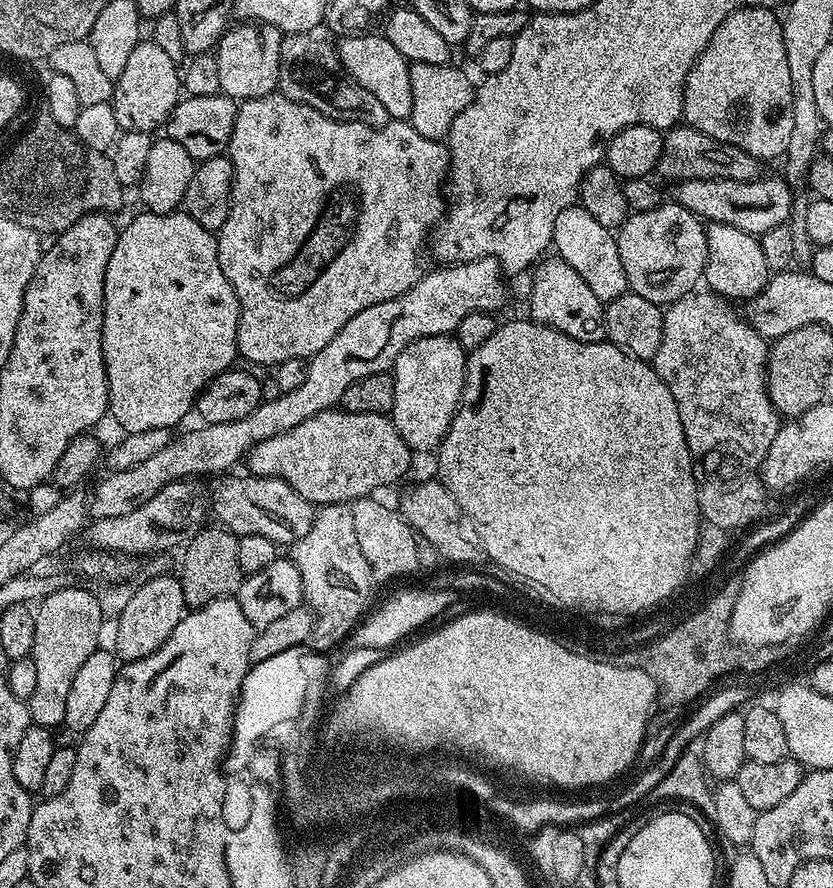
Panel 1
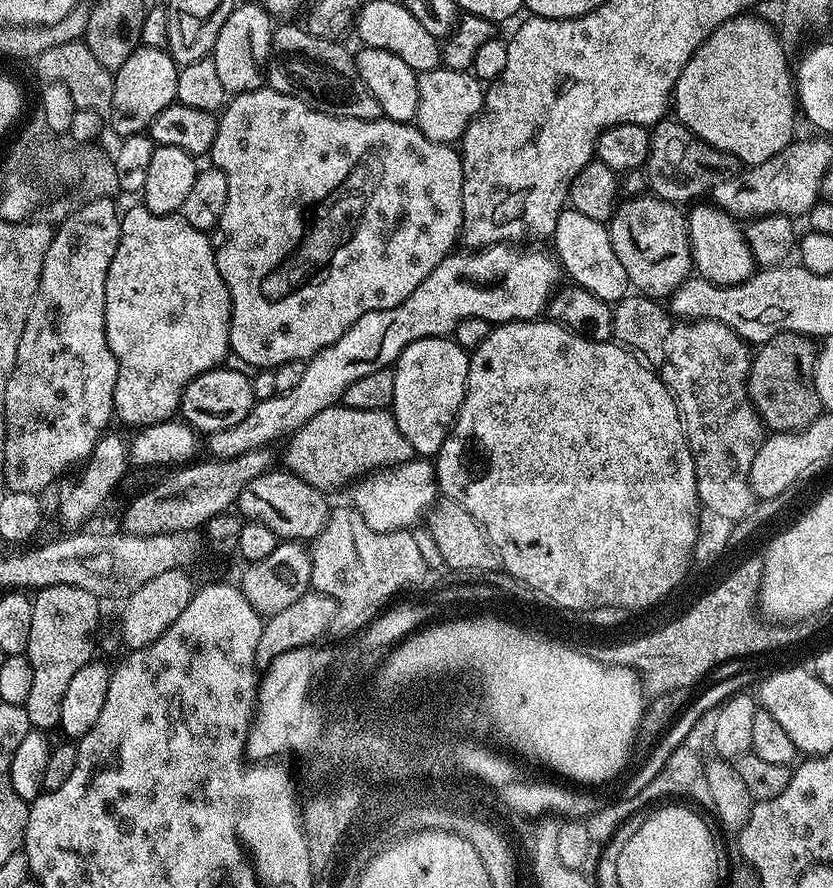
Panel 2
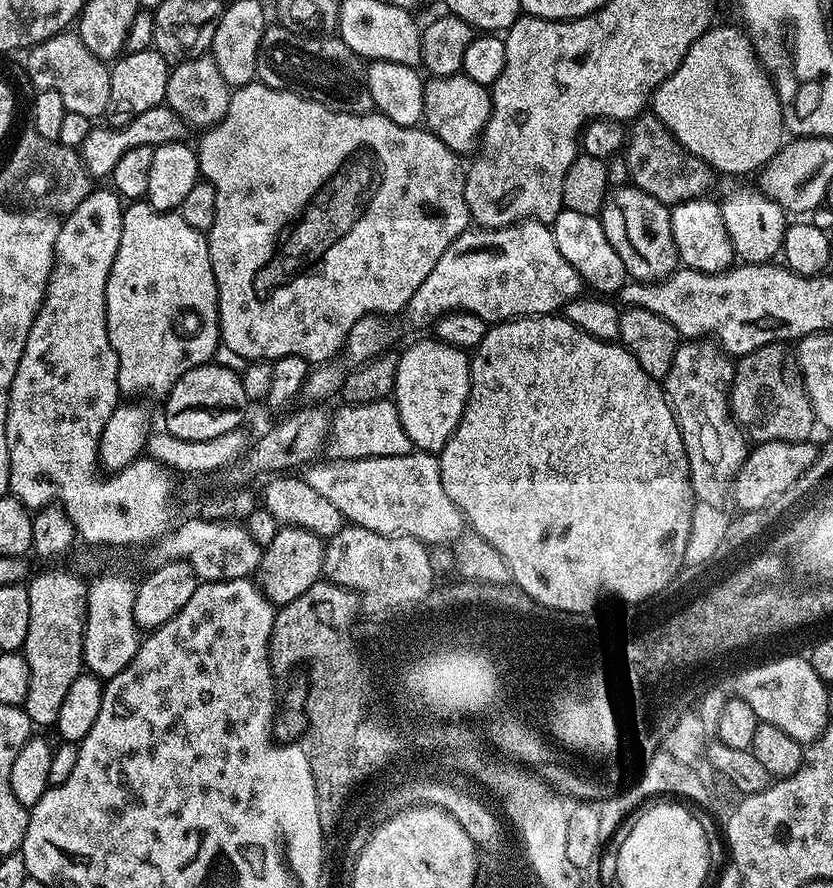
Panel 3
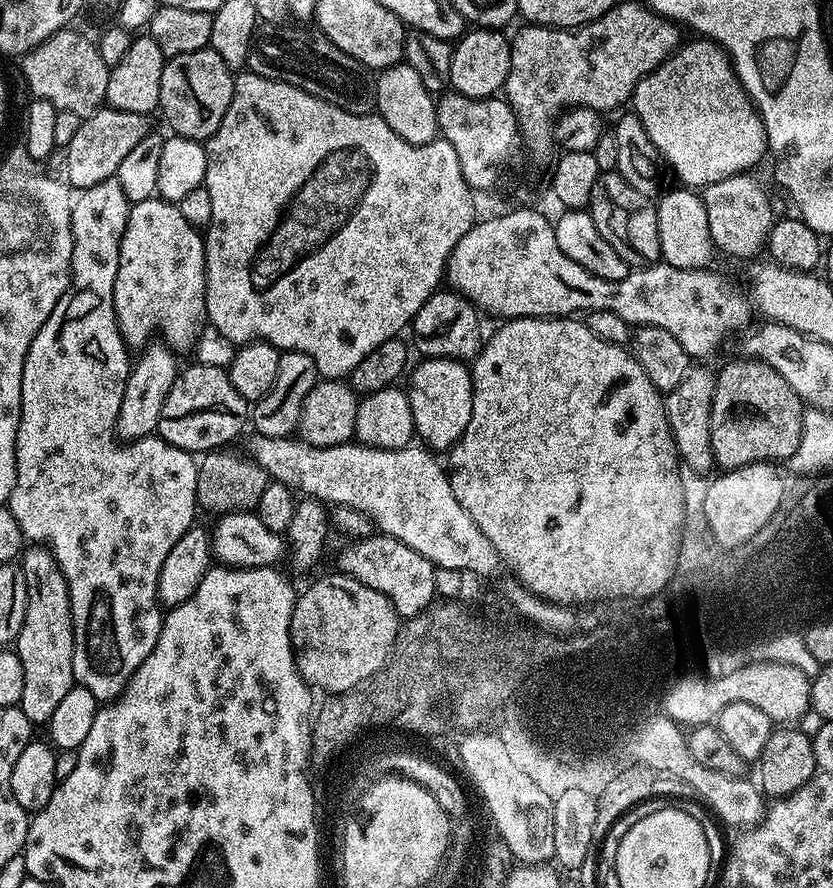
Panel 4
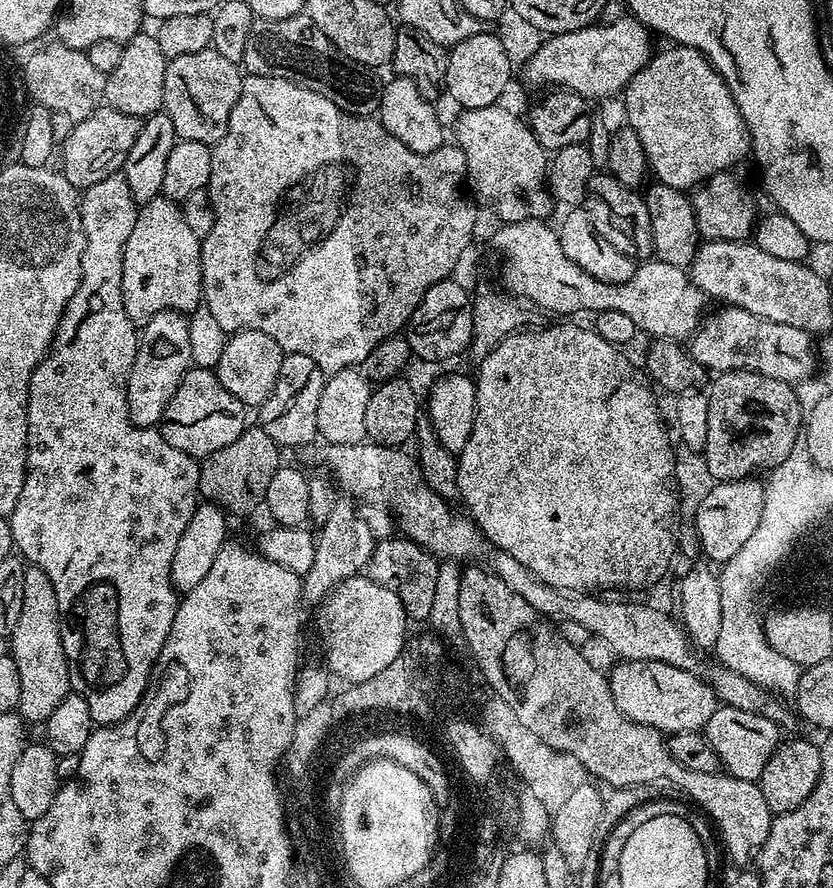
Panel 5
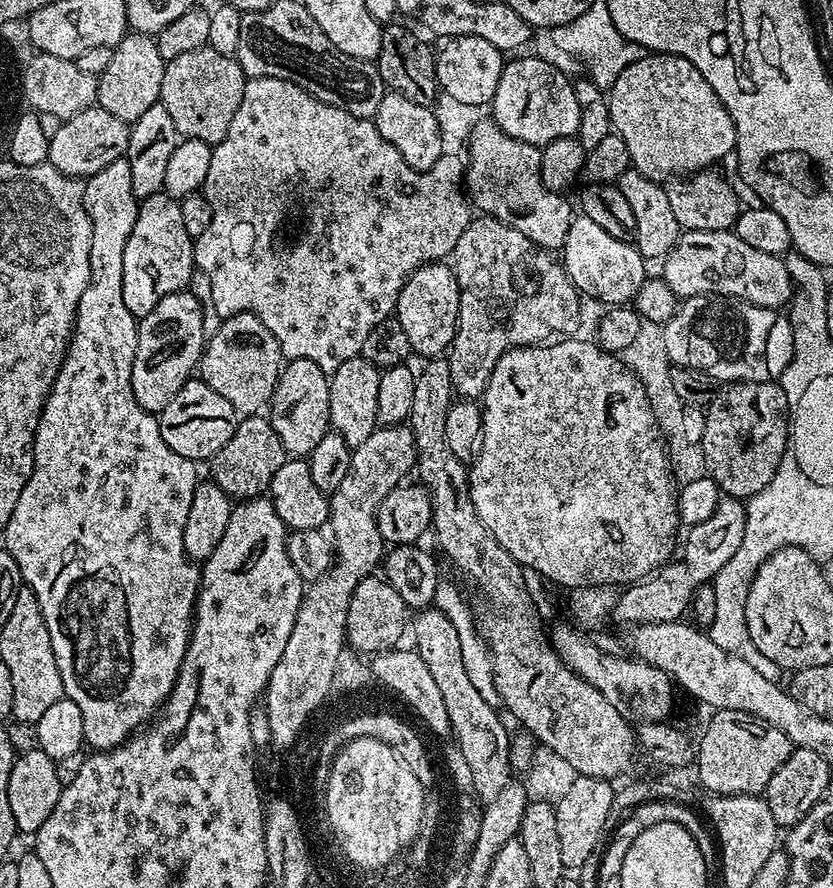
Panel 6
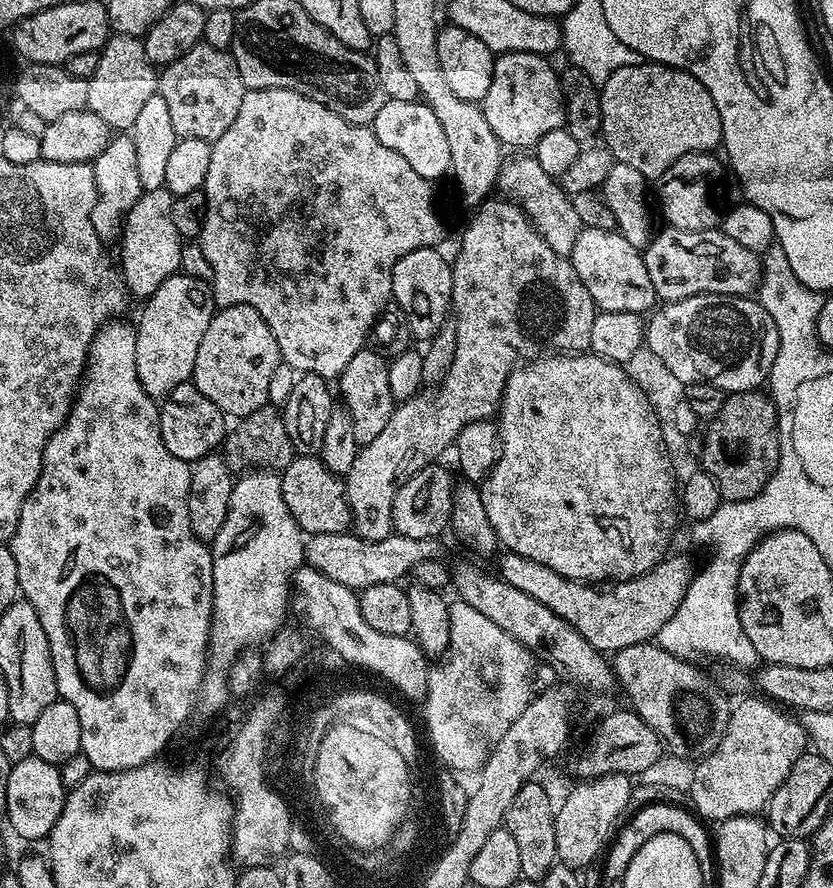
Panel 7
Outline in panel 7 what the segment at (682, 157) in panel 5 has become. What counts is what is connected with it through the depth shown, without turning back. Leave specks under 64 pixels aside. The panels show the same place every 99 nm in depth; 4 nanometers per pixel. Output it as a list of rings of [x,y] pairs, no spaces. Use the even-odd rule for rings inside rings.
[[[637,62],[630,66],[622,66],[606,78],[600,88],[602,102],[602,133],[603,143],[612,154],[613,161],[626,166],[634,166],[638,174],[645,178],[658,178],[678,158],[691,152],[713,151],[712,147],[721,143],[720,115],[718,106],[714,106],[714,98],[710,98],[710,90],[698,82],[683,68],[671,68],[668,64],[653,64],[651,62]]]

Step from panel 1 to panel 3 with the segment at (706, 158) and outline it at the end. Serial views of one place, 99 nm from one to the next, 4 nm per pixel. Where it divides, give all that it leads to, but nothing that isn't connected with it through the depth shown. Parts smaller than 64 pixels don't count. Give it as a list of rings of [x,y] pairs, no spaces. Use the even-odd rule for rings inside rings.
[[[645,110],[631,121],[626,132],[626,147],[622,155],[628,163],[628,179],[650,198],[666,205],[685,204],[707,197],[712,188],[714,173],[707,164],[690,154],[672,137],[670,130],[651,110]]]

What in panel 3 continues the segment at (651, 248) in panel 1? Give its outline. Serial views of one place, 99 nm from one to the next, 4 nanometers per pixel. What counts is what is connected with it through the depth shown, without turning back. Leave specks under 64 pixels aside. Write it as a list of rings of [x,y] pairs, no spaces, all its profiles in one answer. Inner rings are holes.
[[[620,186],[609,191],[599,217],[601,226],[606,230],[606,238],[610,238],[610,246],[618,250],[618,258],[622,258],[622,266],[626,266],[629,277],[633,281],[665,280],[677,271],[680,255],[674,246],[674,230],[670,230],[672,214],[669,205],[658,202],[658,198],[650,198],[650,194],[646,194],[641,188]]]

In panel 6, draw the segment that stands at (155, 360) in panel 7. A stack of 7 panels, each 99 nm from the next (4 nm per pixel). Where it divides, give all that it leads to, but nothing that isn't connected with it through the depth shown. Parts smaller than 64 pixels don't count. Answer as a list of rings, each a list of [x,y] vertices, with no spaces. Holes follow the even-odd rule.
[[[192,290],[166,294],[150,314],[139,317],[136,337],[138,346],[132,367],[134,398],[142,410],[158,414],[197,371],[206,343],[204,312],[199,298]]]

